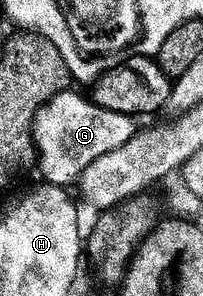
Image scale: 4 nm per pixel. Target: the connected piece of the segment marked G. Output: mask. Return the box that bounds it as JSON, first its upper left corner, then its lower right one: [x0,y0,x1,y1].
[35,89,138,188]

